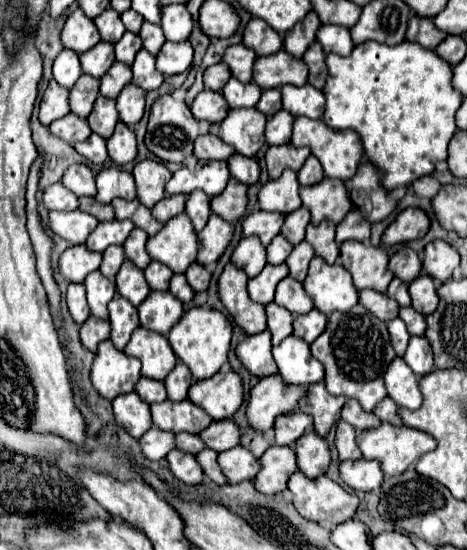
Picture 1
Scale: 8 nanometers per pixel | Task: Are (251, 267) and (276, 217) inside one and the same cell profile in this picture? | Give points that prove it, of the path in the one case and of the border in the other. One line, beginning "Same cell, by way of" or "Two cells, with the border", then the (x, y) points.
Two cells, with the border (243, 237), (257, 236), (257, 239), (260, 239), (261, 243), (267, 247)

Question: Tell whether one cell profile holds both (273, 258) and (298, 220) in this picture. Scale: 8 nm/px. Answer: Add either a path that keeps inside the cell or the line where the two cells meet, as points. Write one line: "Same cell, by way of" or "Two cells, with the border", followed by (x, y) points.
Two cells, with the border (281, 234), (285, 236), (285, 239), (289, 240), (289, 243), (292, 243), (294, 245)

